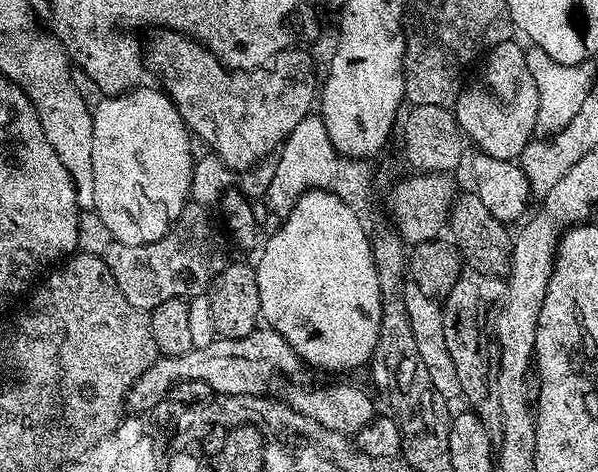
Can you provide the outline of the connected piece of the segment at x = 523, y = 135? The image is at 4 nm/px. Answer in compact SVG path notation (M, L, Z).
M511 39L489 49L481 64L478 77L459 91L458 101L452 109L454 117L458 119L463 137L469 143L471 140L481 155L517 161L524 146L535 139L534 127L540 110L540 94L528 71L526 48Z

